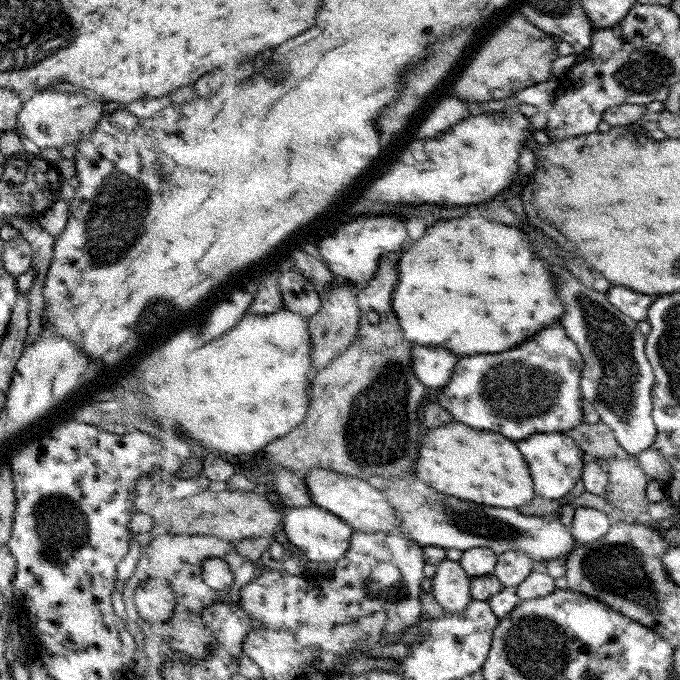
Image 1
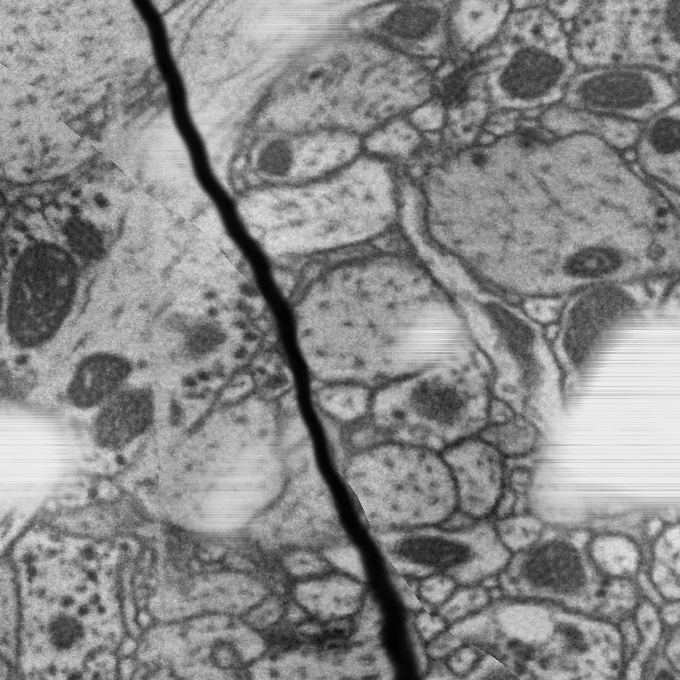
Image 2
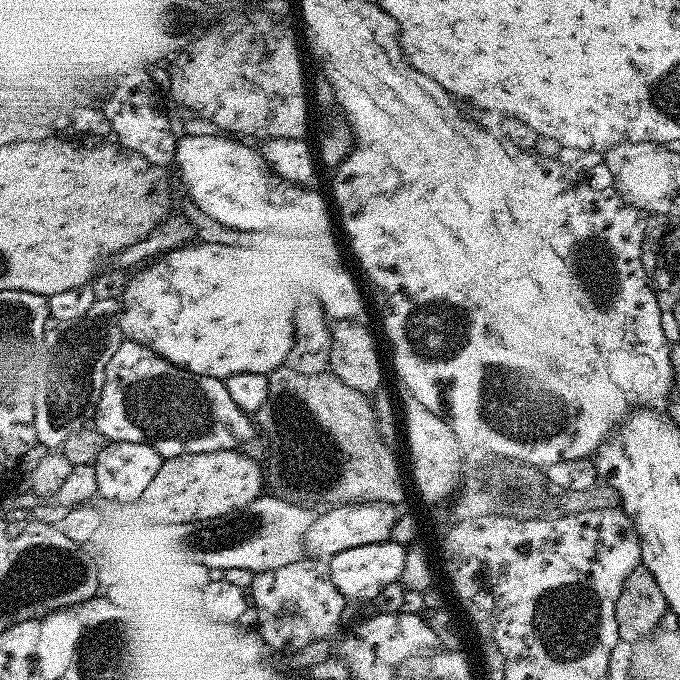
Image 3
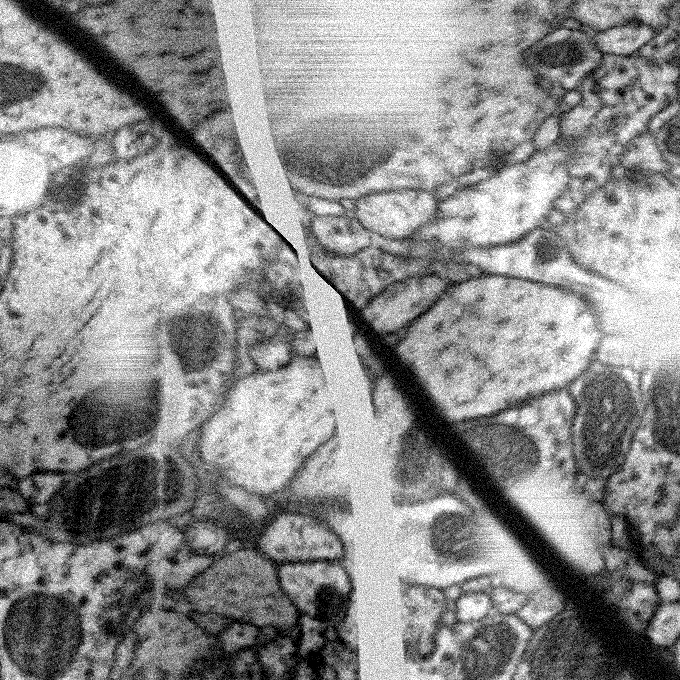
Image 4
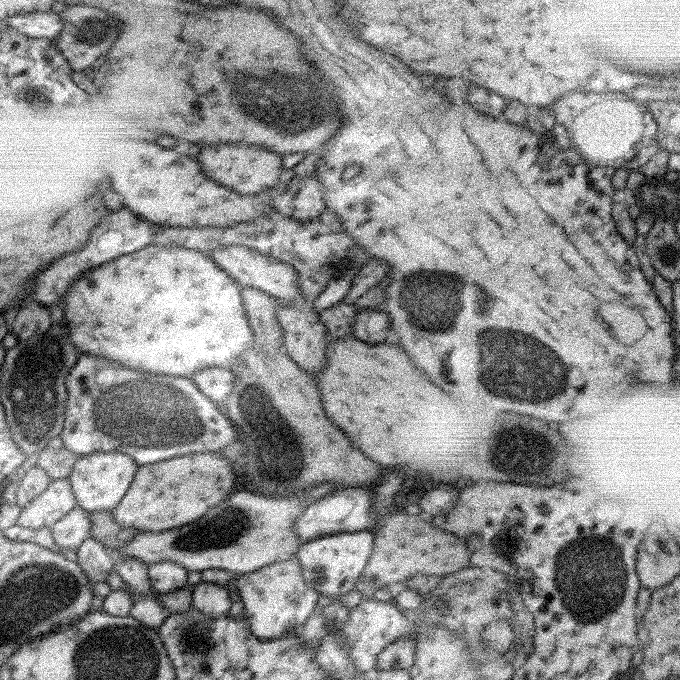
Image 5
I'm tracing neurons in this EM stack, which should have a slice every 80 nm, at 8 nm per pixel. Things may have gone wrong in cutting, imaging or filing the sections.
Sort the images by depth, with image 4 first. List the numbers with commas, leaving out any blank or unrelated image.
4, 5, 3, 1, 2

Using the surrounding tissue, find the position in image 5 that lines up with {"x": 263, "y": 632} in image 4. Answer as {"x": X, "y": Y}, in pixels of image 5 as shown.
{"x": 390, "y": 597}

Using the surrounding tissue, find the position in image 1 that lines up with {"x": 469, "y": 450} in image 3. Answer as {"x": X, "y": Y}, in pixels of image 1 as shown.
{"x": 174, "y": 371}

